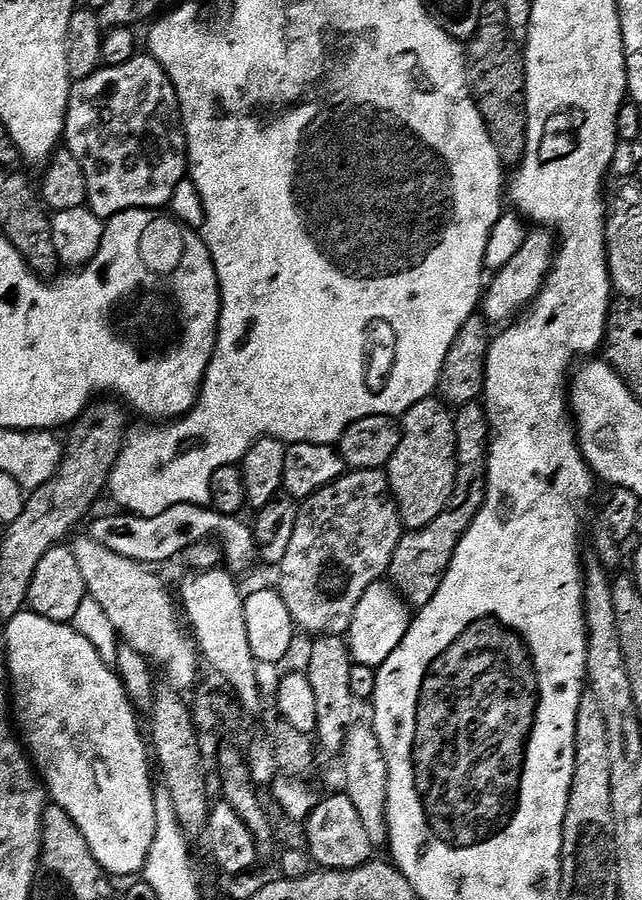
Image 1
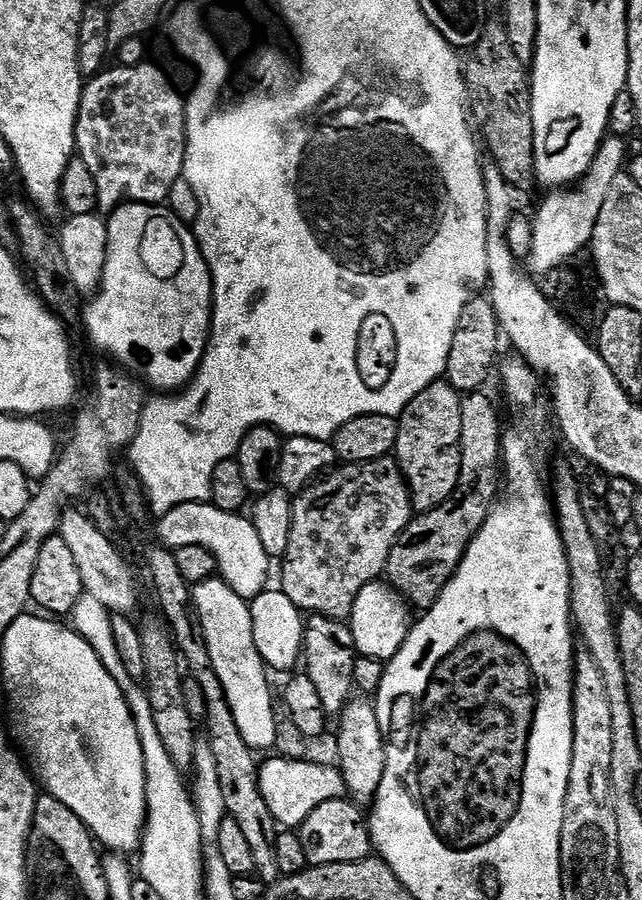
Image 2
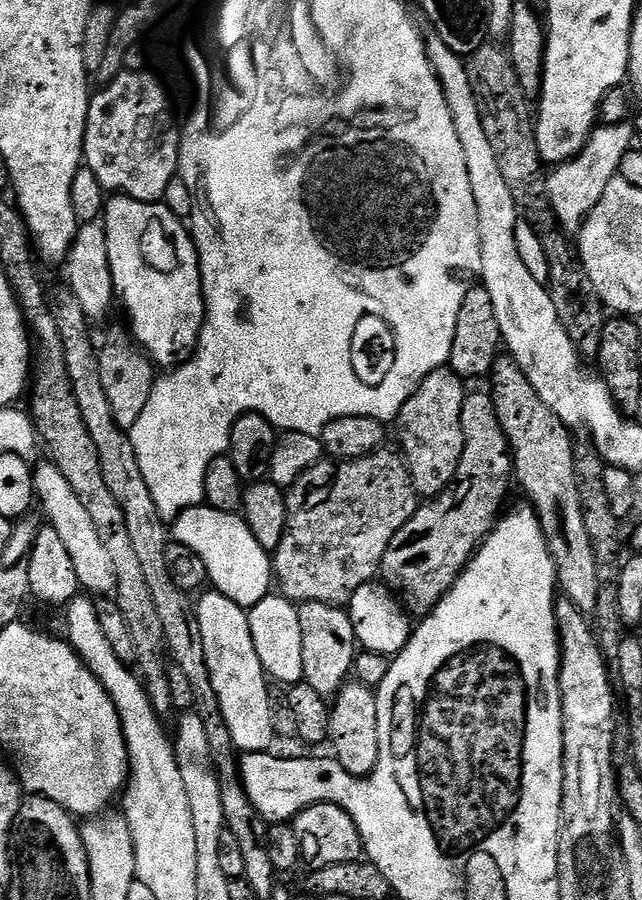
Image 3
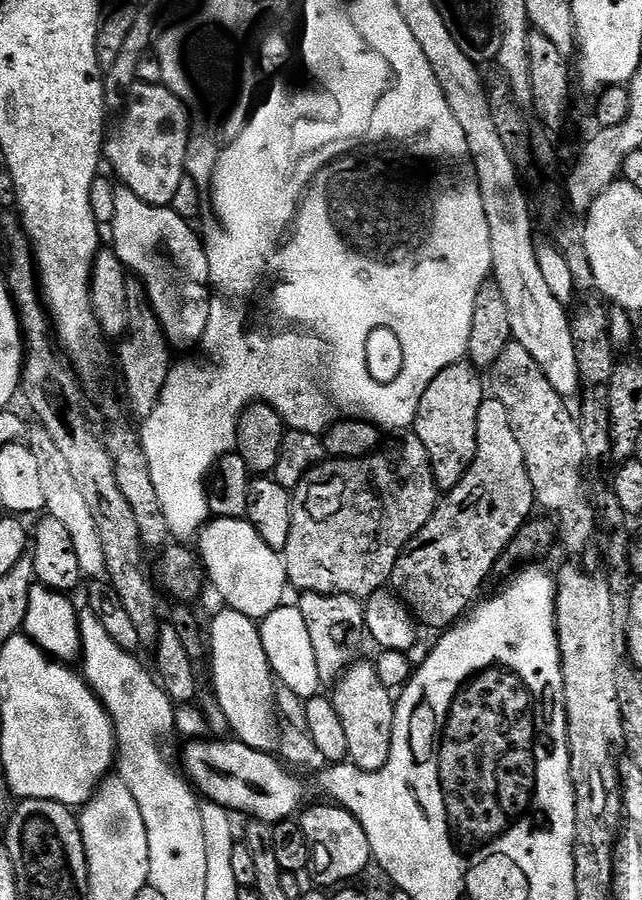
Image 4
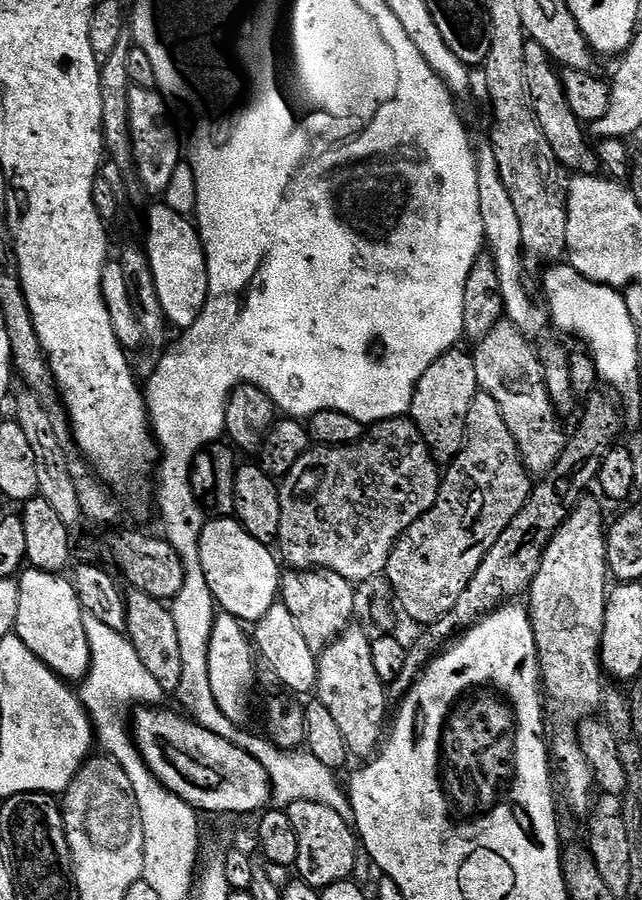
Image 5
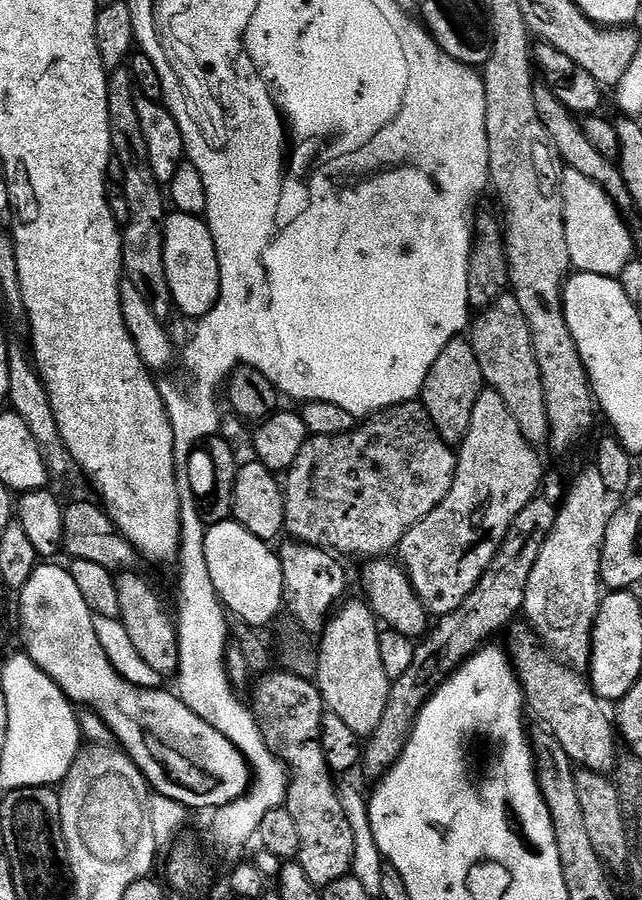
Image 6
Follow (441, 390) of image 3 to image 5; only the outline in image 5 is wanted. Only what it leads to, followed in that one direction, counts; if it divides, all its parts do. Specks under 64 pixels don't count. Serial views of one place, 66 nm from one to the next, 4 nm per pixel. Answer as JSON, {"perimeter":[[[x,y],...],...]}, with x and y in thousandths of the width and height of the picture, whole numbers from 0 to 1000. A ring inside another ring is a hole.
{"perimeter":[[[717,390],[692,391],[667,408],[664,416],[657,416],[648,426],[639,454],[639,466],[648,470],[674,507],[685,513],[709,511],[723,498],[723,489],[729,486],[732,447],[738,447],[741,437],[748,434],[745,411],[735,396]]]}

